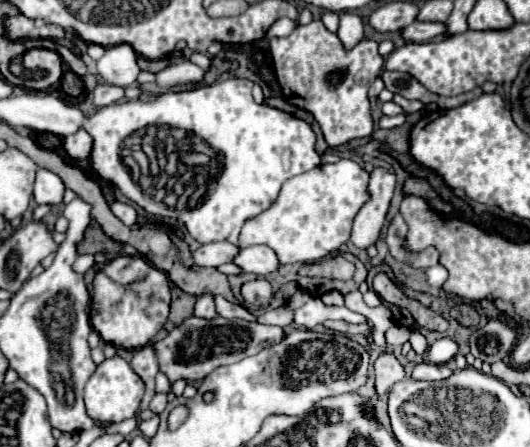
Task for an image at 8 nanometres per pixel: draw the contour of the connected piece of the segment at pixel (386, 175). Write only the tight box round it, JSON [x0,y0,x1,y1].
[352,167,396,249]

